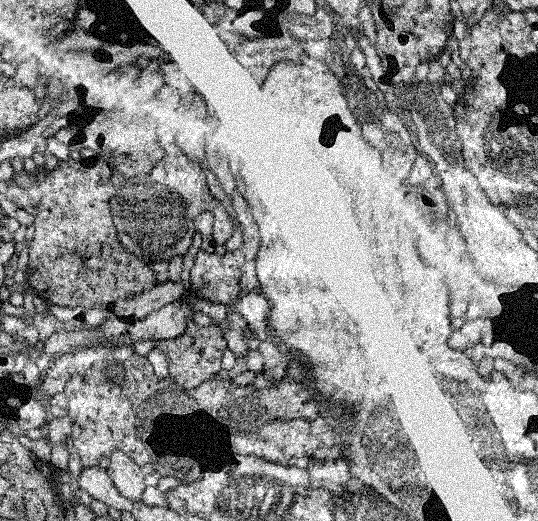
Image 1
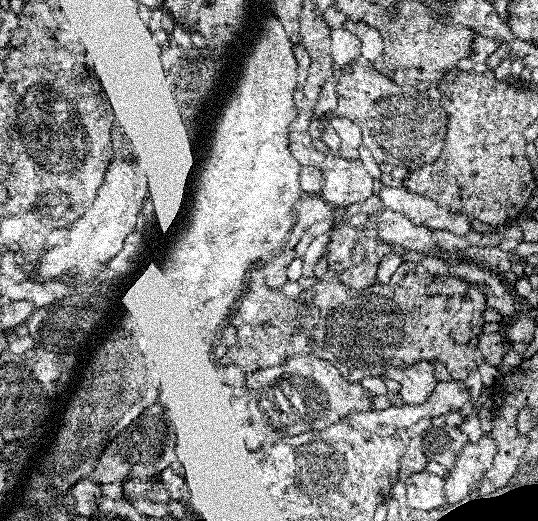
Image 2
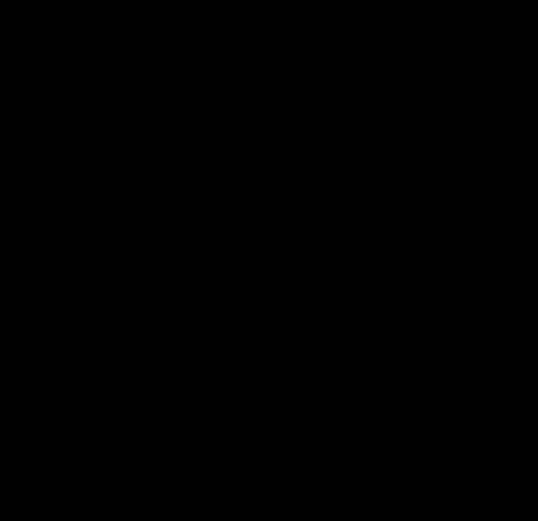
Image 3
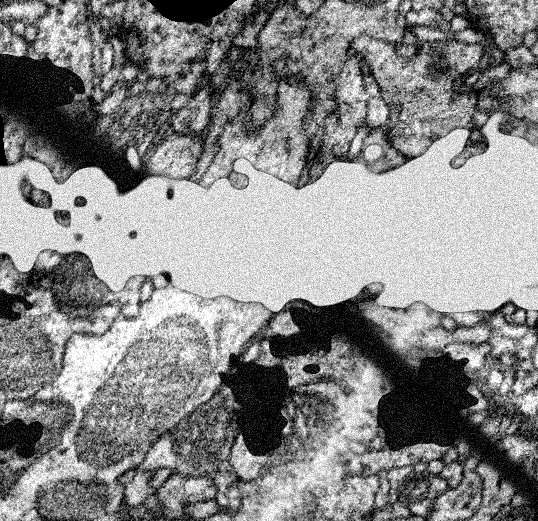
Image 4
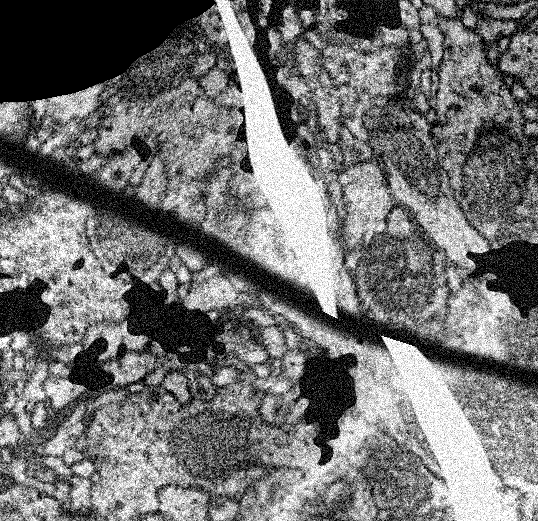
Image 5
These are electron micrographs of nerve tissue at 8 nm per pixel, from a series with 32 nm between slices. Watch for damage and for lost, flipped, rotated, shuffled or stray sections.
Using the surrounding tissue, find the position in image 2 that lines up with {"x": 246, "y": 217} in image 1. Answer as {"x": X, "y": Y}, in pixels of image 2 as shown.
{"x": 297, "y": 121}

